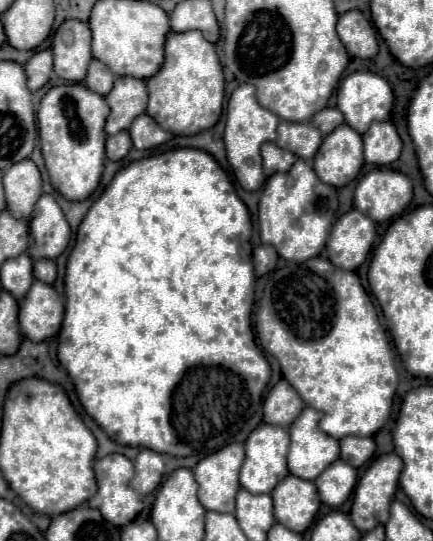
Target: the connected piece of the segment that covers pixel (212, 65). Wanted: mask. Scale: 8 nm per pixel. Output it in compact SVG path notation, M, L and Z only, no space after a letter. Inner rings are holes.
M171 31L165 43L165 63L157 75L147 79L147 89L147 115L163 129L175 135L195 135L213 127L221 117L226 99L223 67L215 53L215 45L199 31L185 31L183 35Z

